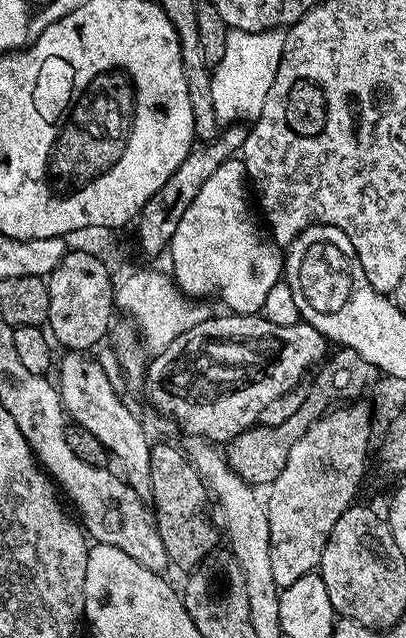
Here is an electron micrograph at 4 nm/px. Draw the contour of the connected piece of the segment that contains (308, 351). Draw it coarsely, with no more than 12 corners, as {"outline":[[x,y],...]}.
{"outline":[[213,314],[145,369],[149,396],[228,445],[326,359],[315,326]]}

